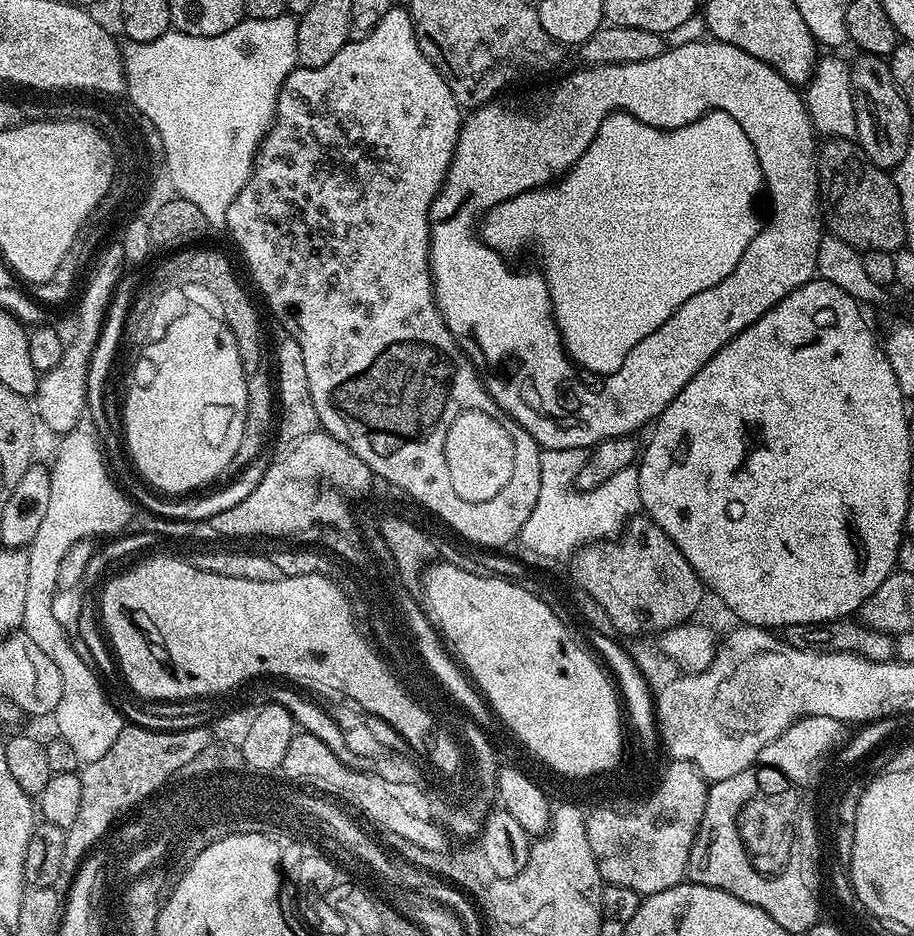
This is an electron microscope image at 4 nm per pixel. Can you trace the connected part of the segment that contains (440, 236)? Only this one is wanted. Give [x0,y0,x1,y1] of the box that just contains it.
[428,38,822,450]

